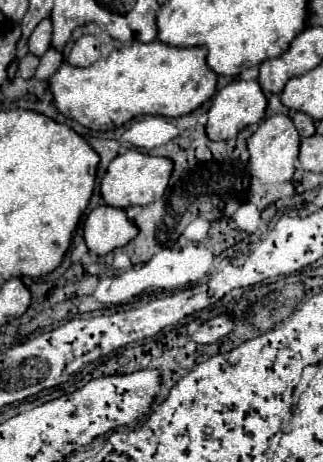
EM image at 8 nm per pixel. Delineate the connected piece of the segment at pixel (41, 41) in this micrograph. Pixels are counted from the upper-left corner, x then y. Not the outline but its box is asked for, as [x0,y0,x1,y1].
[28,16,52,56]

